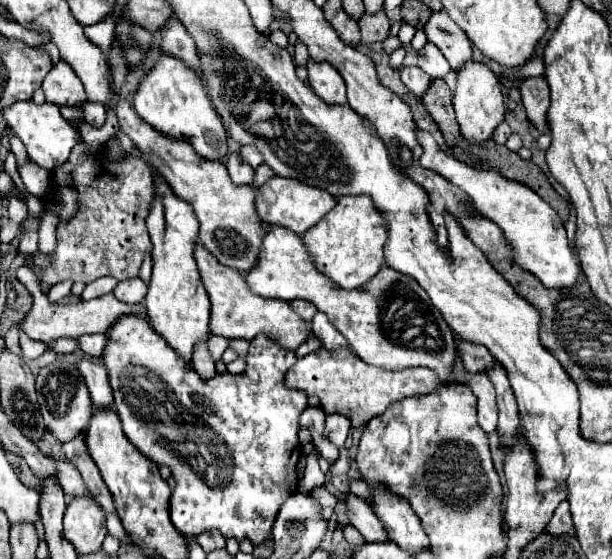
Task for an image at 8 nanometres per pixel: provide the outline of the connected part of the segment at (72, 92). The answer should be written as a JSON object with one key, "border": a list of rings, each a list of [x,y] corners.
{"border":[[[58,62],[52,66],[52,70],[46,74],[42,82],[42,90],[44,90],[46,102],[58,104],[58,106],[76,106],[86,102],[86,94],[80,78],[64,62]]]}

